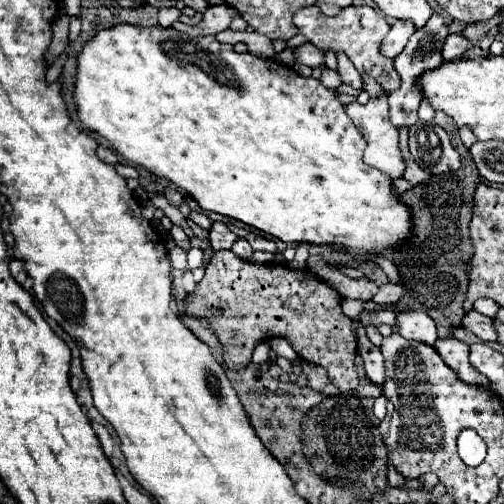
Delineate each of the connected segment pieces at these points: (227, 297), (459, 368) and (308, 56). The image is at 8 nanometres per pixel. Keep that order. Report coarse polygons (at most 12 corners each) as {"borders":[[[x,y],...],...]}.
{"borders":[[[214,251],[184,313],[230,371],[284,337],[340,391],[358,343],[310,271]],[[448,337],[434,349],[472,387],[488,389],[486,377],[468,361],[468,345]],[[310,43],[294,49],[294,59],[308,67],[324,65],[324,55]]]}

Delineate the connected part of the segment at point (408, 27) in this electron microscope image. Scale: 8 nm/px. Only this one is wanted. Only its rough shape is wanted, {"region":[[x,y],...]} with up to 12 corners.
{"region":[[396,21],[382,41],[386,57],[398,55],[416,31],[412,21]]}

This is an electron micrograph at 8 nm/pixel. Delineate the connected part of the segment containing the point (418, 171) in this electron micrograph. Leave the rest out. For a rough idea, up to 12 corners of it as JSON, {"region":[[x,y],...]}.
{"region":[[404,151],[406,171],[404,177],[412,185],[422,183],[428,177],[410,153]]}

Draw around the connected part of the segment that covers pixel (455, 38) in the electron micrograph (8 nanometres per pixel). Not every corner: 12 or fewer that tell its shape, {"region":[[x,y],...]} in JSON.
{"region":[[462,33],[448,35],[442,59],[456,59],[470,49]]}

